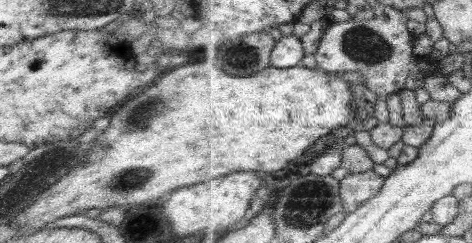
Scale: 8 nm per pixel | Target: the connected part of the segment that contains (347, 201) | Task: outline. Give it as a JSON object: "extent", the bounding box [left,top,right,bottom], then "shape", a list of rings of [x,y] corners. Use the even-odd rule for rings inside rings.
{"extent":[342,170,387,214],"shape":[[[374,170],[365,173],[349,174],[342,180],[342,196],[344,211],[347,214],[355,213],[365,203],[381,193],[387,178],[382,177]]]}

